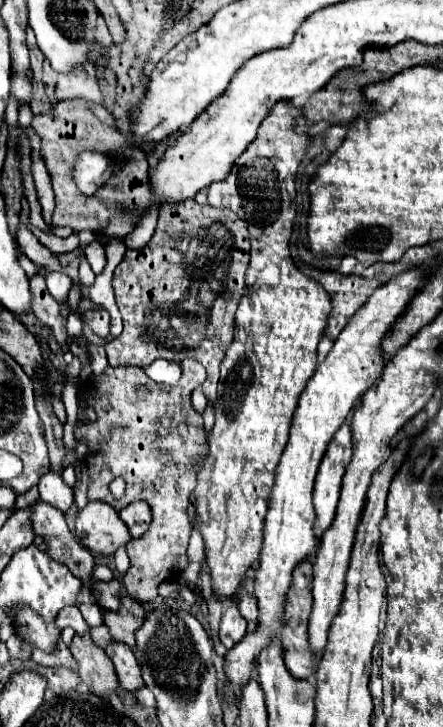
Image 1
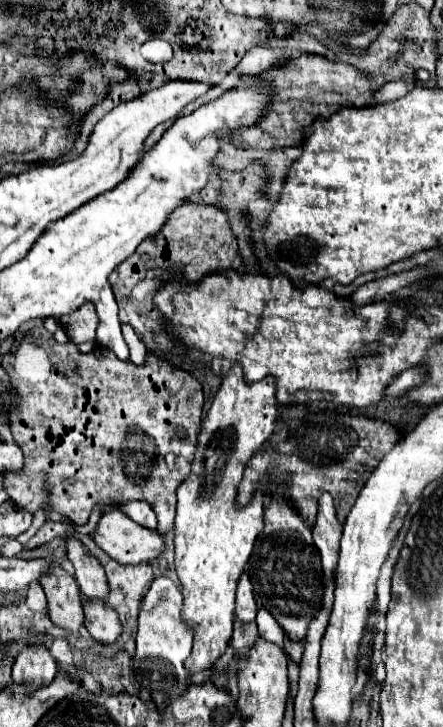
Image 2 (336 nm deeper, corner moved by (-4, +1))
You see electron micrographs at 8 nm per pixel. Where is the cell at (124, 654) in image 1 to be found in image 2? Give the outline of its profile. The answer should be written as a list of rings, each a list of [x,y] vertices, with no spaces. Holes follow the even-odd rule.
[[[83,597],[81,601],[85,611],[85,627],[91,637],[103,643],[113,643],[121,635],[117,613],[105,601],[91,601],[87,597]]]

